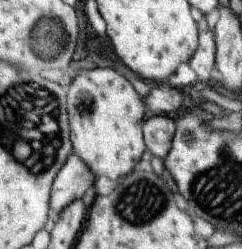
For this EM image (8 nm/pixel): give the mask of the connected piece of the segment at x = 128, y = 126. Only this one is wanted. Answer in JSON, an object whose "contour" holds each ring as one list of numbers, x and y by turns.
{"contour":[[116,68,82,70,68,96,68,110,72,118,72,142,76,152,92,167,97,176,120,181,129,175,147,149,143,131,146,120,146,100,140,98,132,82,128,82]]}

